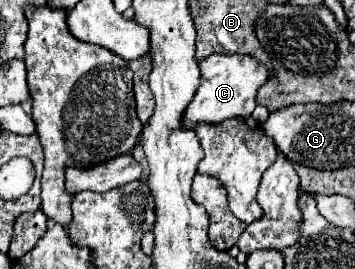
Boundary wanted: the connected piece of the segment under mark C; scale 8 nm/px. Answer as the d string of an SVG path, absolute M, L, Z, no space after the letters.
M214 53L200 63L202 83L194 95L194 101L186 109L184 127L194 129L198 123L220 123L232 117L250 117L256 107L256 93L268 81L268 69L252 55L226 55Z

